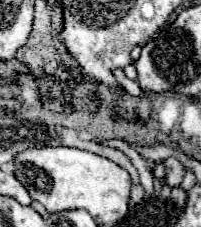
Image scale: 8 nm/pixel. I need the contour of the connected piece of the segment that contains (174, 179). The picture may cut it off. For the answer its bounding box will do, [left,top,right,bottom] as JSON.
[165,157,185,187]

